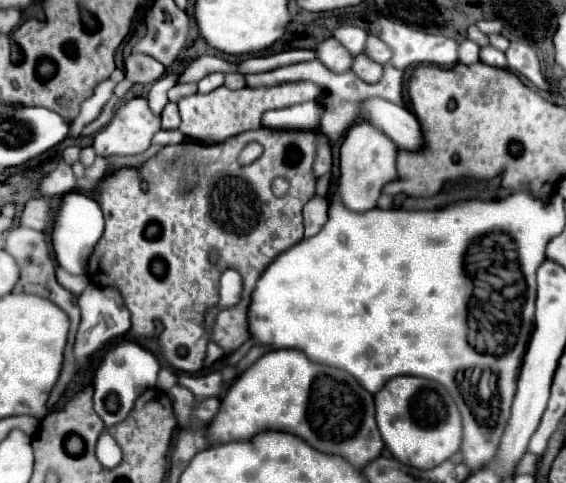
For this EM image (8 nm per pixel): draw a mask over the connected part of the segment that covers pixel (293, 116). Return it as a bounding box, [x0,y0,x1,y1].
[262,100,322,130]

